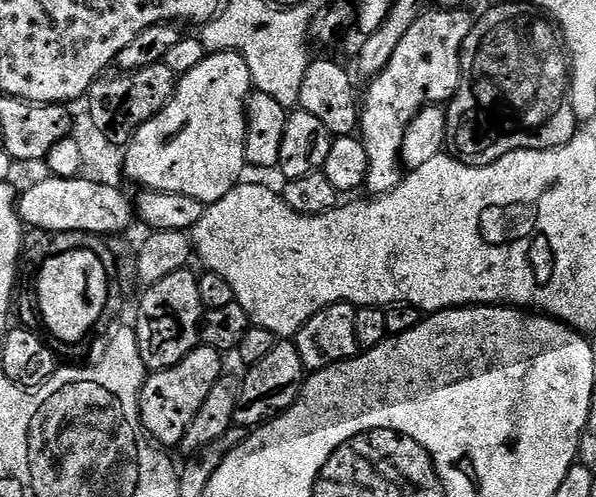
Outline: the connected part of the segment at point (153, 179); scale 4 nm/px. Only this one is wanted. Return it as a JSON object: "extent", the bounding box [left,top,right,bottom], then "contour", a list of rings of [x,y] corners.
{"extent":[123,53,252,206],"contour":[[[213,53],[204,57],[197,67],[178,78],[171,102],[153,119],[146,121],[125,146],[123,172],[126,180],[136,181],[147,191],[189,195],[202,201],[204,206],[229,195],[229,191],[240,184],[243,169],[248,168],[245,155],[247,98],[252,92],[251,72],[241,54]]]}

